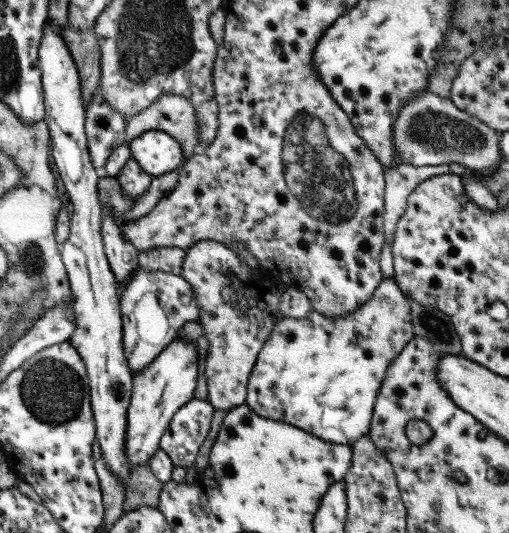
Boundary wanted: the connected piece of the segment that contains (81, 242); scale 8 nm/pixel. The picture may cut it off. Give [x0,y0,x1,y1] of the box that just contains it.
[37,19,132,483]

